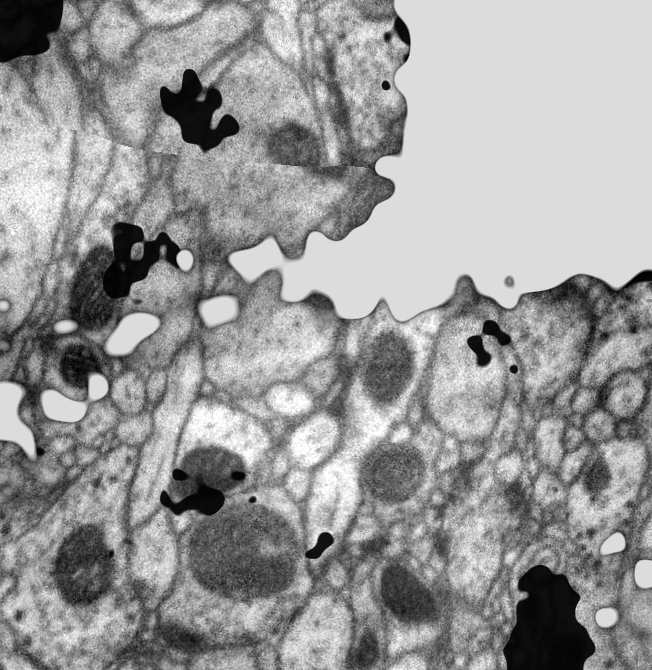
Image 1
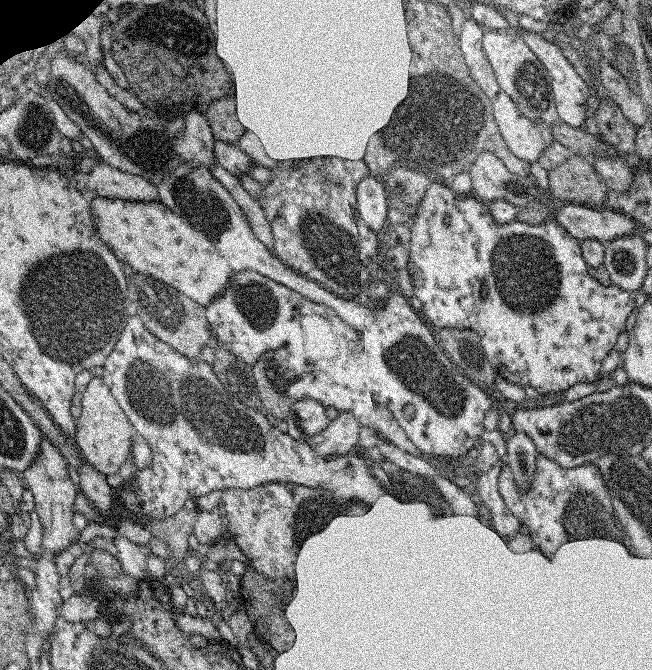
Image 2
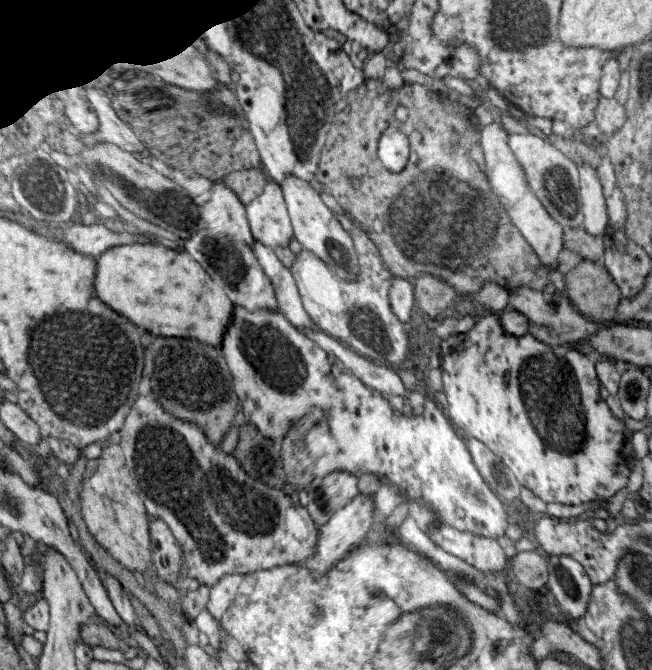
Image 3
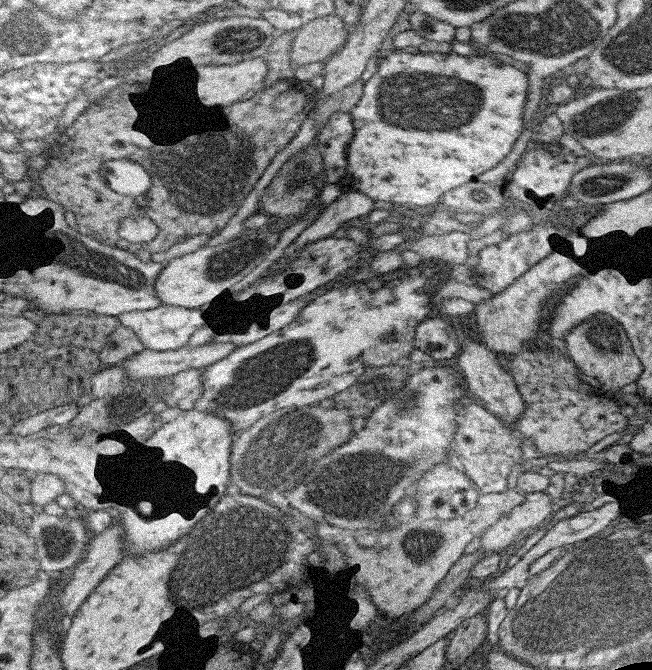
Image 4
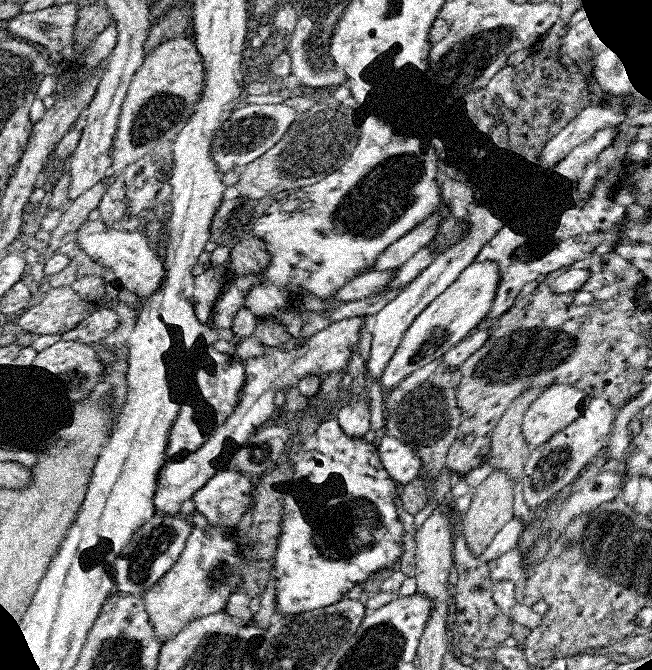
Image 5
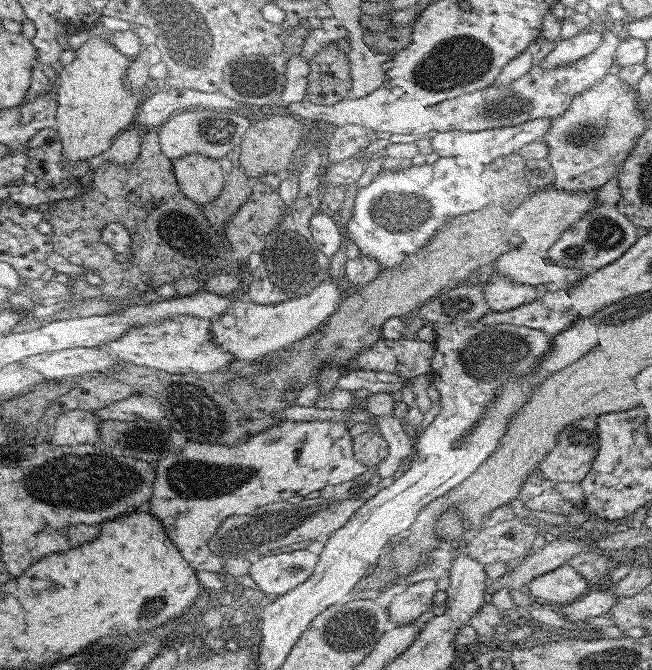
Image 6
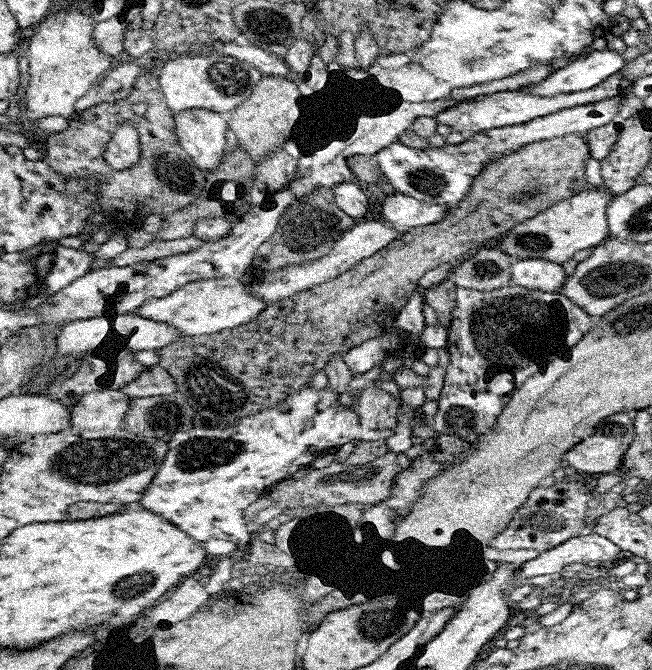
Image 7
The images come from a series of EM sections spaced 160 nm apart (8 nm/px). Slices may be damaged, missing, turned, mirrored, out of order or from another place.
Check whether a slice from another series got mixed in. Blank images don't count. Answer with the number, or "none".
1

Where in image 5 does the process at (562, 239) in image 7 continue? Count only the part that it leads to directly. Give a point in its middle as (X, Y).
(199, 583)

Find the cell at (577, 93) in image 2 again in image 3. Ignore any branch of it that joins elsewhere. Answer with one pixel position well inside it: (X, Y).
(594, 208)

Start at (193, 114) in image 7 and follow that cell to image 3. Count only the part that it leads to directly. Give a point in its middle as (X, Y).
(541, 232)

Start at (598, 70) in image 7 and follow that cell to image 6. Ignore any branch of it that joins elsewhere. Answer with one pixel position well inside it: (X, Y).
(568, 51)

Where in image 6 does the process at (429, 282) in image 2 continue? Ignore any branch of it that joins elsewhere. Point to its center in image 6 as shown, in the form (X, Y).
(393, 215)

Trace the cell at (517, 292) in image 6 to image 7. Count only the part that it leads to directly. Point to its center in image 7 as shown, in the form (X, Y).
(535, 274)

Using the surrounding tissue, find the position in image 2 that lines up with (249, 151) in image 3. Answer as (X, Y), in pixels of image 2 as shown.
(225, 88)

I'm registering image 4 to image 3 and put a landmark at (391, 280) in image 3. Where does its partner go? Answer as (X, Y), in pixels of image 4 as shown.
(242, 232)

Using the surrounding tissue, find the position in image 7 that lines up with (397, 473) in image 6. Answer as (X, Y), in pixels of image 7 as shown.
(407, 444)

